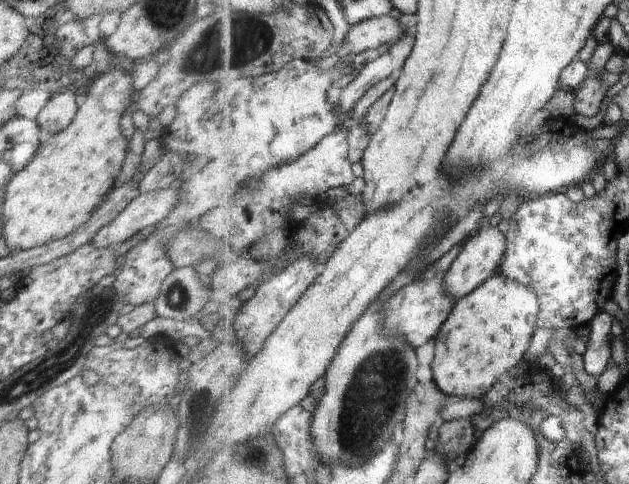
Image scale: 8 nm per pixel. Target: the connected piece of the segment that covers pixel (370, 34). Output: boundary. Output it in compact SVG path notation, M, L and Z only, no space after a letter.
M394 16L371 17L351 25L338 44L340 55L362 54L367 50L380 48L383 44L393 44L404 37L404 26Z

